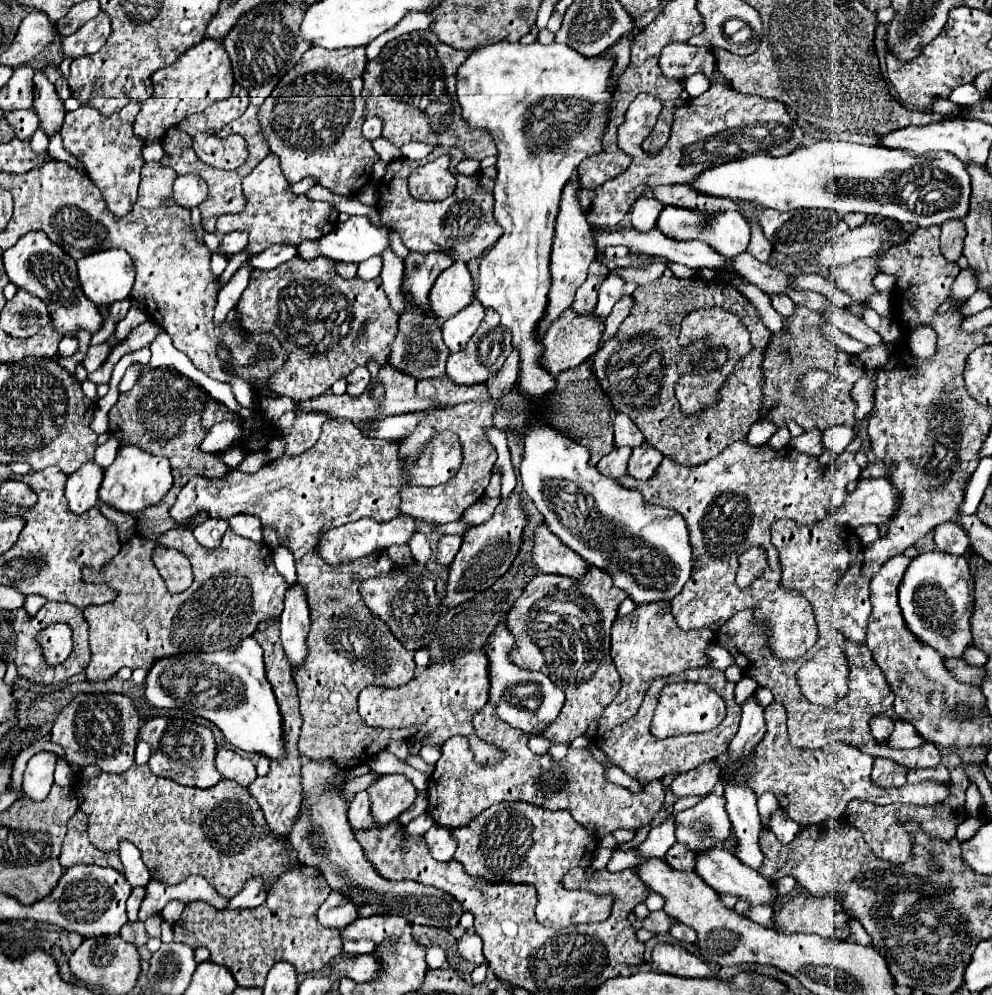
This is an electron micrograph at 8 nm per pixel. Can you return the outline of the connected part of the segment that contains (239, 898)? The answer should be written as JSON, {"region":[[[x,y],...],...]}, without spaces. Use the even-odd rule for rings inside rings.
{"region":[[[252,879],[238,895],[228,899],[226,909],[246,909],[246,907],[256,907],[266,899],[266,893],[262,889],[262,881]]]}

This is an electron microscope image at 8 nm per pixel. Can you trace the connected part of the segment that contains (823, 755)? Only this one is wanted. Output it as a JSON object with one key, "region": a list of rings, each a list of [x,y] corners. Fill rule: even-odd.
{"region":[[[772,701],[766,709],[766,733],[762,741],[756,745],[754,753],[742,761],[736,771],[732,771],[738,779],[748,783],[748,787],[756,793],[756,797],[772,791],[780,807],[792,815],[801,827],[813,824],[839,821],[846,811],[846,803],[850,799],[864,799],[874,805],[888,803],[914,803],[914,805],[936,805],[942,803],[948,795],[948,785],[942,783],[916,783],[900,789],[882,789],[872,783],[870,769],[874,763],[872,755],[864,755],[864,751],[838,743],[836,747],[826,747],[822,751],[800,751],[788,743],[786,733],[786,711],[784,705]]]}

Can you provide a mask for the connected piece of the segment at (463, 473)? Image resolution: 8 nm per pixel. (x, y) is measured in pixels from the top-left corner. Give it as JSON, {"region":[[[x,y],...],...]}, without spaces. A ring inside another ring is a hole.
{"region":[[[514,349],[506,363],[502,365],[502,369],[490,379],[486,381],[492,399],[488,403],[460,403],[448,409],[436,409],[430,411],[428,417],[416,427],[416,431],[412,435],[408,435],[402,443],[400,443],[400,455],[406,457],[416,457],[424,451],[424,447],[442,431],[452,431],[458,435],[460,445],[462,445],[462,467],[456,473],[456,477],[452,477],[448,483],[438,485],[438,487],[420,487],[420,485],[404,485],[404,489],[400,491],[400,511],[404,515],[416,517],[416,519],[424,519],[428,523],[448,523],[448,521],[458,521],[464,513],[464,509],[468,509],[472,503],[476,503],[478,499],[484,497],[484,491],[490,483],[490,475],[492,475],[492,467],[496,463],[496,449],[488,443],[488,439],[484,437],[484,427],[492,425],[492,411],[496,407],[496,399],[500,397],[500,391],[508,391],[510,387],[514,387],[516,379],[518,379],[518,371],[520,371],[520,351]]]}

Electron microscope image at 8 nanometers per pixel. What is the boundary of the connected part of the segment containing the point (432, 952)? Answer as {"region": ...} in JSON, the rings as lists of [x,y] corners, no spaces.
{"region":[[[430,947],[428,955],[426,955],[426,961],[428,961],[430,969],[440,969],[440,967],[444,967],[446,955],[444,955],[444,951],[440,947]]]}

